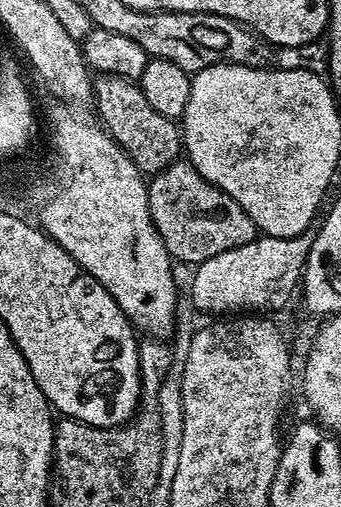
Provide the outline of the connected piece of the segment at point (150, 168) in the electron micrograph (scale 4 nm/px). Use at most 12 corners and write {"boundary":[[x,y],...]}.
{"boundary":[[122,76],[93,81],[106,132],[142,174],[182,155],[176,119]]}

